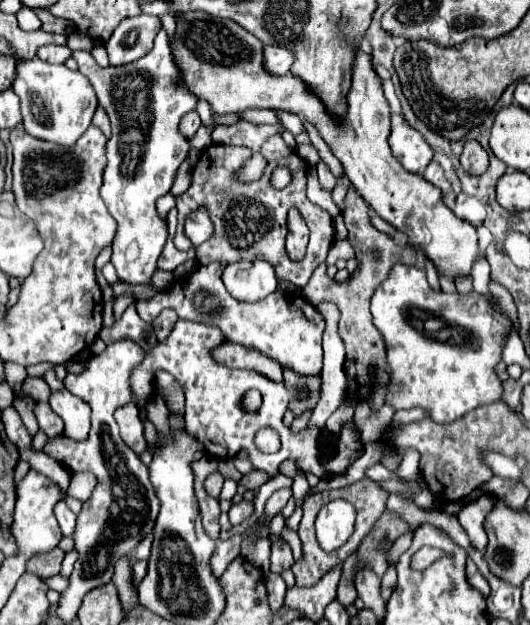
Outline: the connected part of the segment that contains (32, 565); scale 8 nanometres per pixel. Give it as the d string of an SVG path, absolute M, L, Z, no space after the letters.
M54 548L50 552L42 552L42 554L36 554L34 558L30 558L26 564L26 570L34 572L42 580L48 580L60 572L62 558L64 558L64 552L60 548Z

